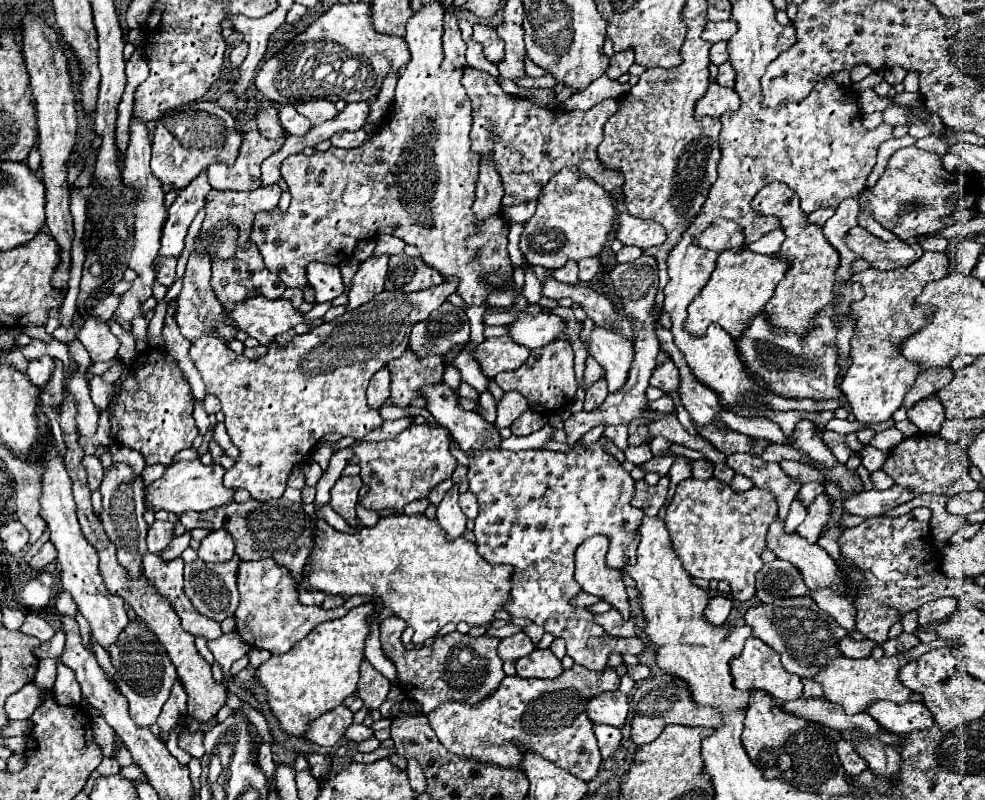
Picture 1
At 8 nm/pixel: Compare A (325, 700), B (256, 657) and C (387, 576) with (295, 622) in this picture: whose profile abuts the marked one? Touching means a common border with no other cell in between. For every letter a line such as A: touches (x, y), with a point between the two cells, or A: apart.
A: touches (321, 623)
B: touches (263, 649)
C: touches (362, 594)

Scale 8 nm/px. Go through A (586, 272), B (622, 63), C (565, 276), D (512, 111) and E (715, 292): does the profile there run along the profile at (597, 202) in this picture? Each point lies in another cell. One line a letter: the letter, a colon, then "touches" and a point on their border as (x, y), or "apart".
A: touches (587, 256)
B: apart
C: touches (565, 263)
D: touches (581, 176)
E: apart

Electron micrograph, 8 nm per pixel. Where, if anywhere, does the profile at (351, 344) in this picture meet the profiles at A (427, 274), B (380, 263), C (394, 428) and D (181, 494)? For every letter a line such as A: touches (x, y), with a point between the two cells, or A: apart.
A: touches (413, 291)
B: touches (366, 302)
C: touches (374, 430)
D: touches (224, 484)

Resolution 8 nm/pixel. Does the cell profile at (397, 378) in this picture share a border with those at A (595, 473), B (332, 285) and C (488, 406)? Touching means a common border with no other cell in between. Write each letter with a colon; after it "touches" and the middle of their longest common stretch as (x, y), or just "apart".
A: touches (429, 384)
B: apart
C: apart

